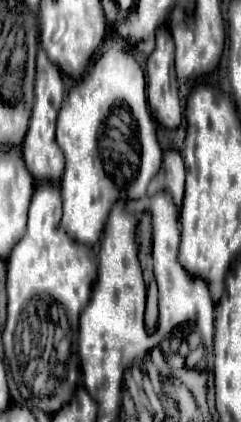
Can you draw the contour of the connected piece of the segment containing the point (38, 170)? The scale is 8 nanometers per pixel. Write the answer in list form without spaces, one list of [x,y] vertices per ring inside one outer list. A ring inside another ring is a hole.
[[[43,49],[37,53],[37,77],[35,77],[35,101],[33,101],[33,113],[31,113],[31,123],[23,141],[23,155],[25,155],[25,165],[29,171],[33,171],[33,177],[37,181],[49,179],[49,181],[59,181],[63,175],[63,155],[61,149],[57,147],[55,141],[55,121],[57,121],[57,111],[61,107],[65,89],[61,81],[61,71],[55,63],[49,61]]]

